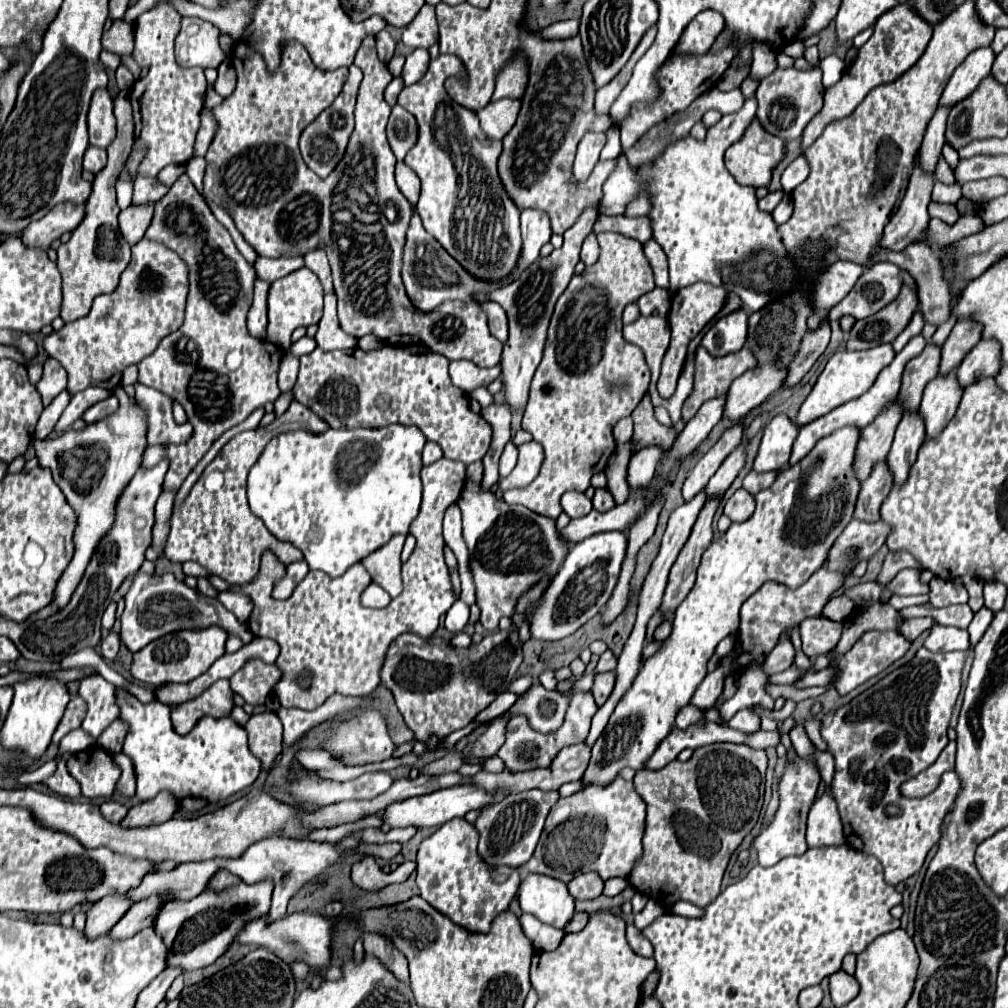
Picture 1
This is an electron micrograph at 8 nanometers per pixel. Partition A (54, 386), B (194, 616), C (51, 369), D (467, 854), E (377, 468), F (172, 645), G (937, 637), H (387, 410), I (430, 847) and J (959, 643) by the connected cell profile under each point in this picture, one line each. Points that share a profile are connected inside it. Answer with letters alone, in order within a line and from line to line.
A C
B
D I
E
F
G J
H

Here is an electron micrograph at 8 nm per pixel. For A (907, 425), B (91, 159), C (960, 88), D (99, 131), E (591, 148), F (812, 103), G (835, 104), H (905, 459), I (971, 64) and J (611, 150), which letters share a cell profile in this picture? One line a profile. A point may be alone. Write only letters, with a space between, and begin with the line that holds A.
A H
B
C I
D
E
F
G
J

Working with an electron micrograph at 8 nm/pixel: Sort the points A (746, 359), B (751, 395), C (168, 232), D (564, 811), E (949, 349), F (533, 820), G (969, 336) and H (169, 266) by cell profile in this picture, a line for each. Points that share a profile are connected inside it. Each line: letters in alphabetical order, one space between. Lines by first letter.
A
B
C
D
E G
F
H

